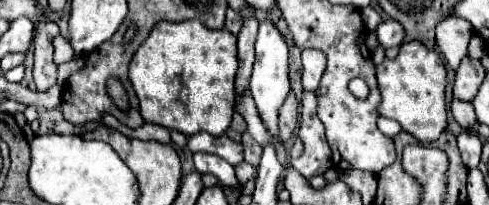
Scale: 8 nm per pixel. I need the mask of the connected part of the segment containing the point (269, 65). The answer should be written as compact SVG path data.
M271 20L259 22L255 52L257 52L257 58L255 58L249 88L251 88L251 94L255 98L255 104L257 104L257 110L263 118L263 122L267 124L269 132L277 138L277 112L279 112L285 96L289 94L291 84L289 84L289 68L287 68L289 66L287 64L287 52L289 52L287 50L287 40L283 38L283 34L277 30L277 26Z

